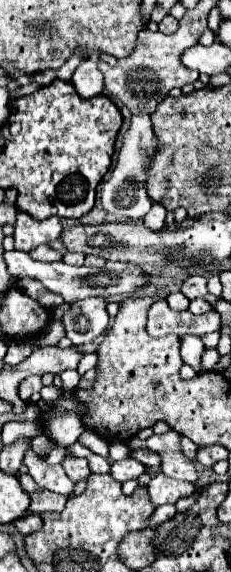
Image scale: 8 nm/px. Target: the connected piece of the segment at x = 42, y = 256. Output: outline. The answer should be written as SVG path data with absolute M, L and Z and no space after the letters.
M40 245L40 247L36 247L36 249L30 253L30 257L40 259L40 261L58 261L58 259L62 259L62 253L58 253L58 251L52 249L50 245Z

